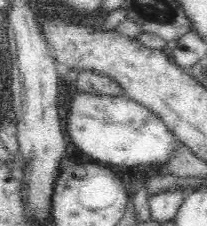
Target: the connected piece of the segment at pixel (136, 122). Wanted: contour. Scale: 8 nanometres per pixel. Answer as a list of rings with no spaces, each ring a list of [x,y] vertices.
[[[77,91],[71,101],[66,129],[76,148],[100,163],[119,167],[166,165],[180,144],[159,116],[125,95],[102,97]]]

